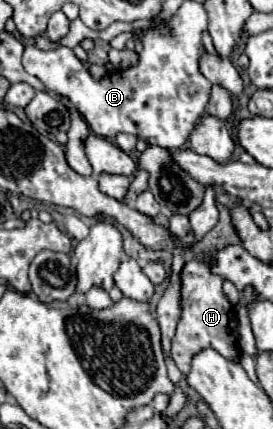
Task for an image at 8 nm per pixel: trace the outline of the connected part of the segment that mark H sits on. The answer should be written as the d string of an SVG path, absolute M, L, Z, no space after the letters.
M189 260L181 272L181 320L177 324L177 334L171 344L171 356L177 362L179 370L187 374L191 370L191 360L205 348L213 348L223 354L227 360L239 360L239 332L237 332L237 316L233 312L233 304L227 300L223 292L223 278L213 274L209 266L199 266L199 262Z

